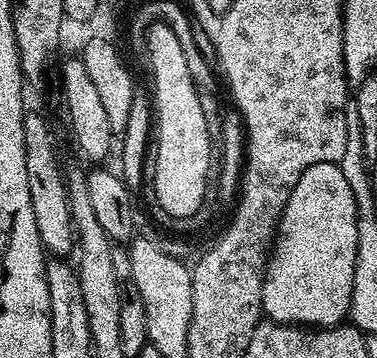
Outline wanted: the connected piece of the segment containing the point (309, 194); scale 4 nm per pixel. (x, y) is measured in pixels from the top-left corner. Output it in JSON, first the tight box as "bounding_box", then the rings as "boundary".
{"bounding_box":[260,162,358,328],"boundary":[[[318,162],[318,166],[310,166],[310,170],[306,170],[306,174],[298,178],[298,186],[290,190],[290,198],[280,215],[280,224],[276,228],[274,243],[264,270],[260,303],[263,315],[273,324],[335,328],[352,310],[357,254],[358,218],[354,194],[350,191],[350,185],[339,164]]]}

